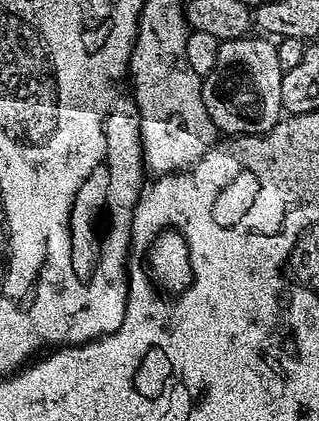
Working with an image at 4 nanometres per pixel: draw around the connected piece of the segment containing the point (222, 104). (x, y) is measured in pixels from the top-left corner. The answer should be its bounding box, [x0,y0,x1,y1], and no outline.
[202,37,284,136]

